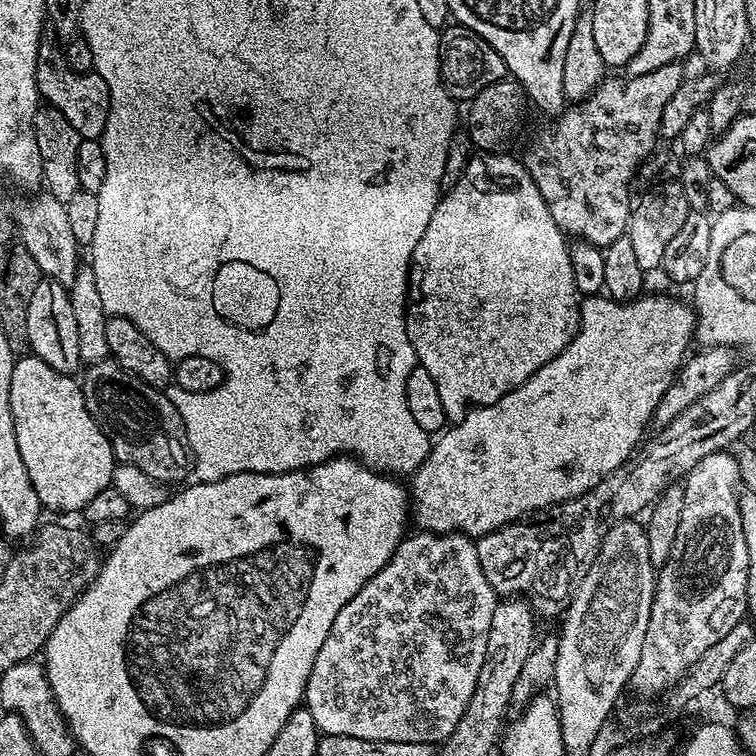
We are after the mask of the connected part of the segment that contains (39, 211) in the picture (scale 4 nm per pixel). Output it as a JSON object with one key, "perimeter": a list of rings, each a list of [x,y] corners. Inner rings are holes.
{"perimeter":[[[46,190],[37,191],[29,196],[32,197],[17,212],[14,212],[19,243],[26,250],[30,250],[34,262],[38,262],[41,273],[47,279],[57,280],[59,284],[70,286],[76,281],[78,270],[82,267],[82,260],[80,260],[82,244],[76,240],[70,228],[65,201],[54,198]]]}

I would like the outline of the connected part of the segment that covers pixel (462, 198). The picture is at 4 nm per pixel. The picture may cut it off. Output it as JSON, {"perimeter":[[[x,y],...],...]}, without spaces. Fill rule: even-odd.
{"perimeter":[[[476,154],[469,159],[462,178],[458,178],[458,186],[443,193],[436,203],[434,214],[430,214],[430,223],[426,226],[426,234],[422,234],[418,246],[414,246],[412,267],[408,269],[408,299],[404,317],[411,348],[416,351],[419,367],[424,368],[430,378],[434,378],[434,386],[438,386],[438,395],[442,398],[442,410],[446,410],[452,422],[464,420],[469,410],[498,402],[498,398],[525,384],[534,373],[542,370],[542,366],[546,366],[546,362],[562,354],[564,347],[580,331],[581,301],[574,286],[574,270],[570,270],[566,234],[554,222],[548,203],[542,198],[523,163],[519,159],[511,160],[508,156],[500,155]]]}

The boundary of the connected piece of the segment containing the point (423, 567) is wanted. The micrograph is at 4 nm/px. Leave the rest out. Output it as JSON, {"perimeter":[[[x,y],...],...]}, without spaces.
{"perimeter":[[[420,530],[415,534],[417,536],[405,535],[400,541],[386,566],[378,570],[378,582],[362,586],[362,590],[358,590],[358,594],[354,594],[354,598],[350,598],[350,602],[342,606],[338,618],[334,618],[334,626],[330,626],[330,634],[326,634],[326,642],[322,642],[322,650],[318,650],[318,658],[314,660],[304,691],[303,703],[313,715],[321,733],[393,742],[422,742],[436,746],[447,736],[454,734],[454,726],[458,726],[458,718],[462,718],[470,702],[470,694],[474,694],[474,686],[478,686],[478,674],[482,670],[482,662],[486,658],[486,642],[490,638],[490,618],[494,618],[498,597],[490,582],[486,582],[486,574],[482,574],[482,562],[478,562],[476,540],[462,532]]]}

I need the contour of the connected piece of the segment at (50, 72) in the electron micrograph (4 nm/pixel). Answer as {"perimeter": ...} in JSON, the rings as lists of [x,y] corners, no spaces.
{"perimeter":[[[44,54],[36,63],[36,88],[51,107],[66,114],[70,126],[78,130],[81,138],[100,140],[103,137],[110,114],[110,90],[106,82],[94,70],[76,72],[63,63],[59,55]]]}

